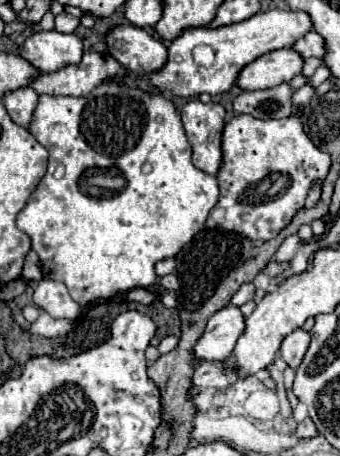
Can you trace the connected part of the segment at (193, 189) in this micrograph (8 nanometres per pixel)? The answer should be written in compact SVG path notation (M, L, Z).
M105 82L105 84L99 84L87 96L81 96L81 98L39 96L37 108L35 108L31 124L29 124L29 132L35 136L35 140L41 146L47 148L49 166L47 166L47 174L43 176L43 180L39 182L35 192L31 194L27 206L19 212L17 228L23 230L31 238L31 248L39 256L43 276L63 282L67 286L71 298L81 306L85 306L89 302L95 302L99 298L115 298L115 296L125 294L133 288L153 286L157 282L155 262L177 256L177 252L205 226L205 220L207 220L209 212L215 208L215 204L219 200L217 178L193 166L191 144L187 142L187 136L185 136L185 130L183 130L183 124L181 124L181 116L175 110L173 102L167 100L165 96L161 96L161 94L151 96L151 94L145 94L143 90L131 90L131 88L127 88L123 84L117 84L117 82Z

